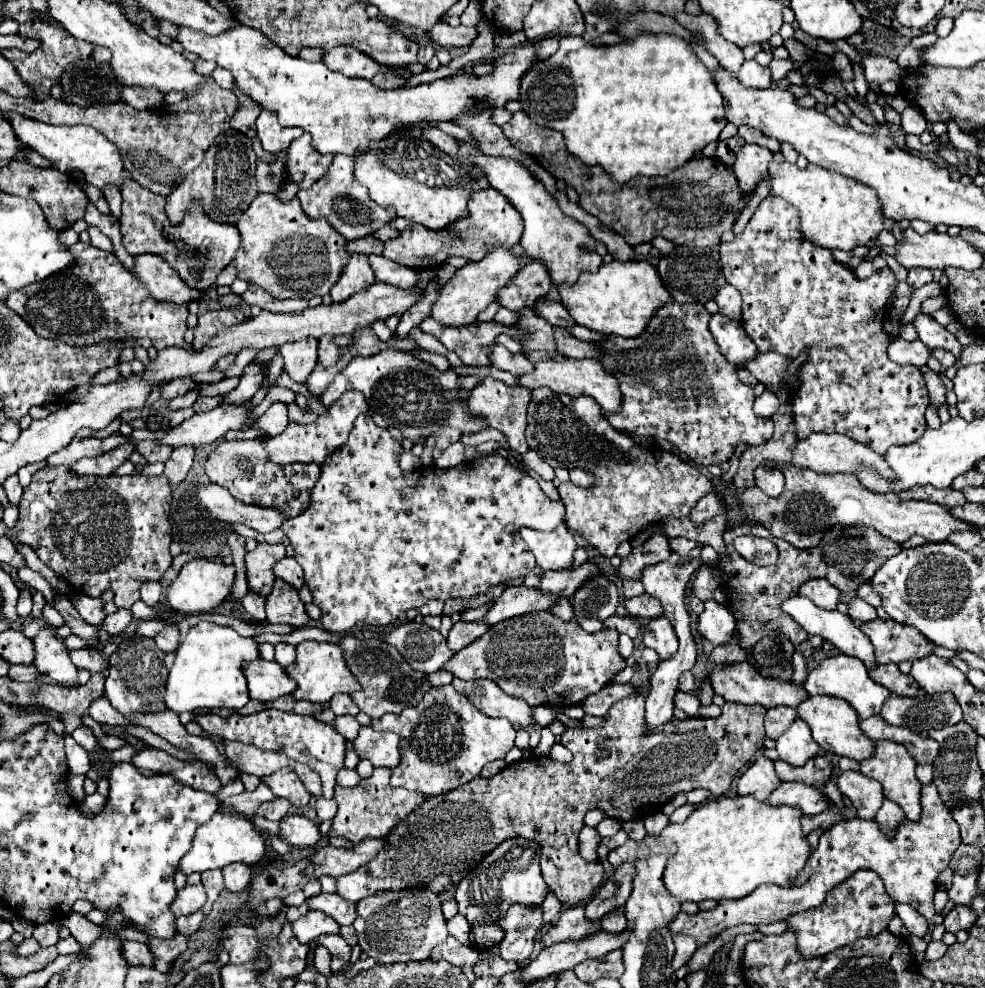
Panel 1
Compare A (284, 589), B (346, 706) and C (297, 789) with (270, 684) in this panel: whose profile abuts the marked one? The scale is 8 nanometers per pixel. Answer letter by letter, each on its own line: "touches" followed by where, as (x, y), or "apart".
A: apart
B: apart
C: apart

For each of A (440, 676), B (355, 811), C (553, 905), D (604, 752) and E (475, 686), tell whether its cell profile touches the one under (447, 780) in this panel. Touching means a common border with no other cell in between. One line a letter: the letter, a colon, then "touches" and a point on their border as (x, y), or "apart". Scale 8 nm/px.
A: touches (441, 686)
B: touches (404, 787)
C: apart
D: touches (454, 787)
E: touches (493, 716)

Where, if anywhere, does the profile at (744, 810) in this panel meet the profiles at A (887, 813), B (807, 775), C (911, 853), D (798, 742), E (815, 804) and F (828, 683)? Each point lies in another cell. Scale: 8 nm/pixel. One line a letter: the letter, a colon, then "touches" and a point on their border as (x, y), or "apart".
A: apart
B: apart
C: touches (770, 884)
D: apart
E: touches (785, 804)
F: apart

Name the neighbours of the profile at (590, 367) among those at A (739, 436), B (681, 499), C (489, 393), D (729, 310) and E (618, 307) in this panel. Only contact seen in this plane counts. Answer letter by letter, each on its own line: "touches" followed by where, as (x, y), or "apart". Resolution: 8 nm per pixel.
A: touches (617, 383)
B: touches (570, 394)
C: touches (525, 387)
D: apart
E: apart

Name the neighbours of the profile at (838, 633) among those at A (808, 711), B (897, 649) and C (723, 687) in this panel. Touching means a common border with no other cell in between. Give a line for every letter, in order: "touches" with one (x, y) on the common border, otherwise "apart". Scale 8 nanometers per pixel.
A: apart
B: touches (871, 643)
C: apart

